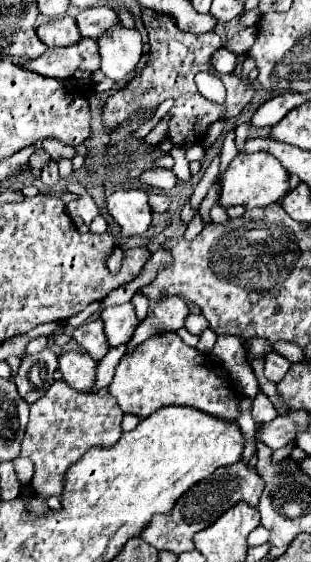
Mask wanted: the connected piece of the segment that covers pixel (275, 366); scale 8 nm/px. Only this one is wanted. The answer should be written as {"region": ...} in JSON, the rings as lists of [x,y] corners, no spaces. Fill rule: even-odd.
{"region":[[[269,351],[265,355],[265,377],[269,381],[273,381],[273,383],[281,381],[285,377],[285,373],[289,371],[289,367],[291,367],[291,363],[283,355],[279,355],[275,351]]]}

